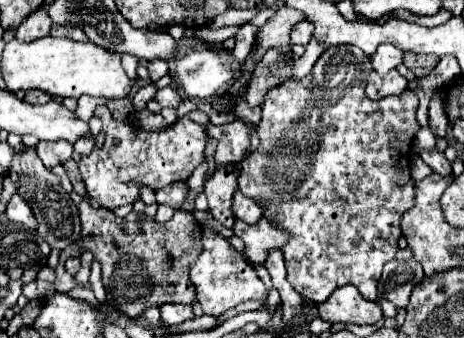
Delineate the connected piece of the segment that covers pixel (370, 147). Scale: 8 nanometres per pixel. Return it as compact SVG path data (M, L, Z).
M334 46L328 48L318 62L314 64L312 72L300 80L288 80L278 88L272 88L266 94L266 100L262 104L262 120L258 124L258 138L260 138L260 146L250 152L248 160L242 162L242 172L238 176L238 188L244 196L252 198L254 202L258 202L264 208L264 218L270 220L270 224L274 224L276 228L282 228L290 234L288 242L282 246L282 256L286 262L286 270L288 270L288 282L294 286L294 290L316 304L322 304L330 292L334 292L340 286L346 284L354 284L360 294L366 300L376 300L376 284L378 284L378 276L382 274L382 268L388 260L392 260L398 252L398 238L402 234L400 228L400 220L402 214L406 210L410 210L414 206L414 186L416 182L410 176L410 144L416 136L416 132L420 130L420 124L416 122L416 110L418 110L418 96L406 88L406 92L398 96L389 96L380 100L380 102L372 102L370 98L366 98L364 94L364 82L358 80L366 80L368 74L372 72L372 64L370 58L354 46Z

